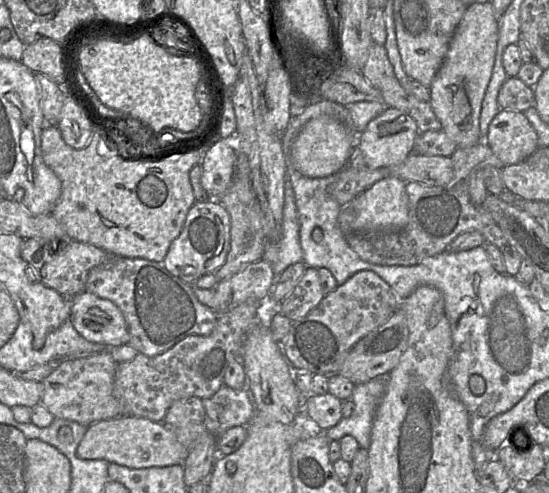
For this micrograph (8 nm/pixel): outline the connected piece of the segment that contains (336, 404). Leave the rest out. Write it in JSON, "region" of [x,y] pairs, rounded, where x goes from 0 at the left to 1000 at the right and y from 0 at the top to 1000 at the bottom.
{"region":[[[601,797],[561,799],[552,805],[557,844],[587,874],[608,866],[623,846],[623,813]]]}

